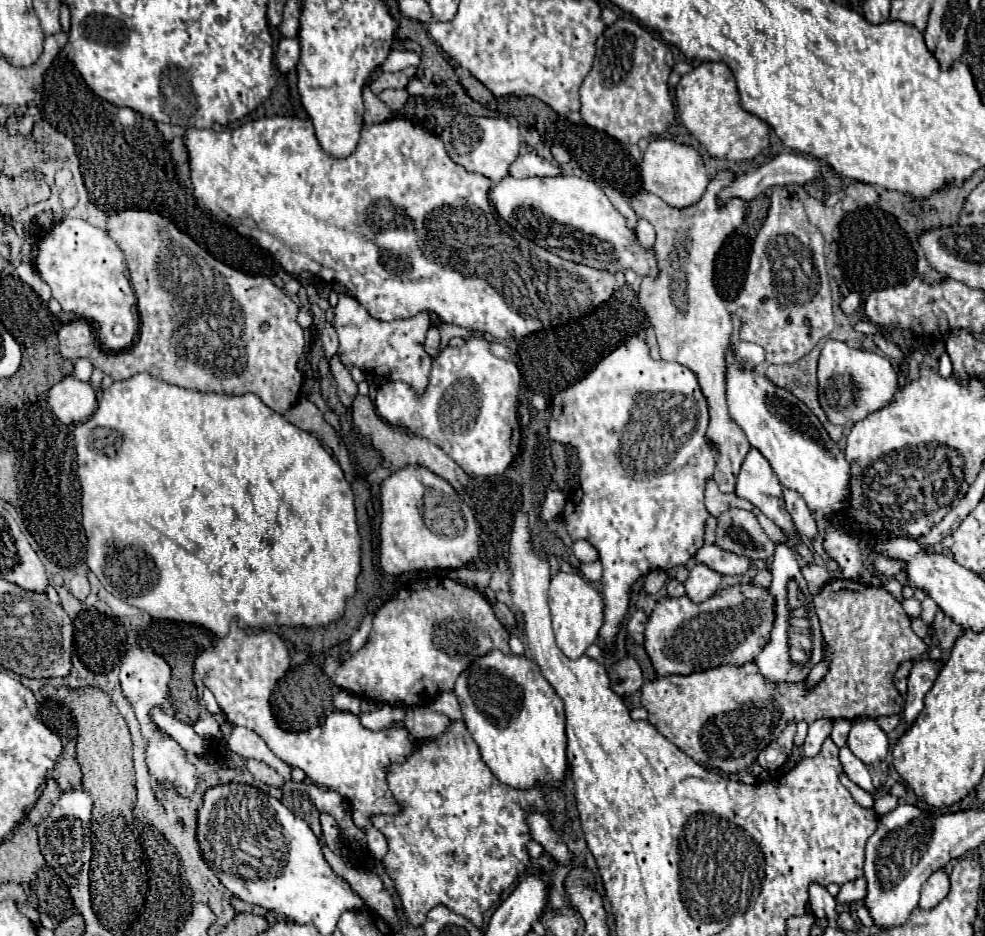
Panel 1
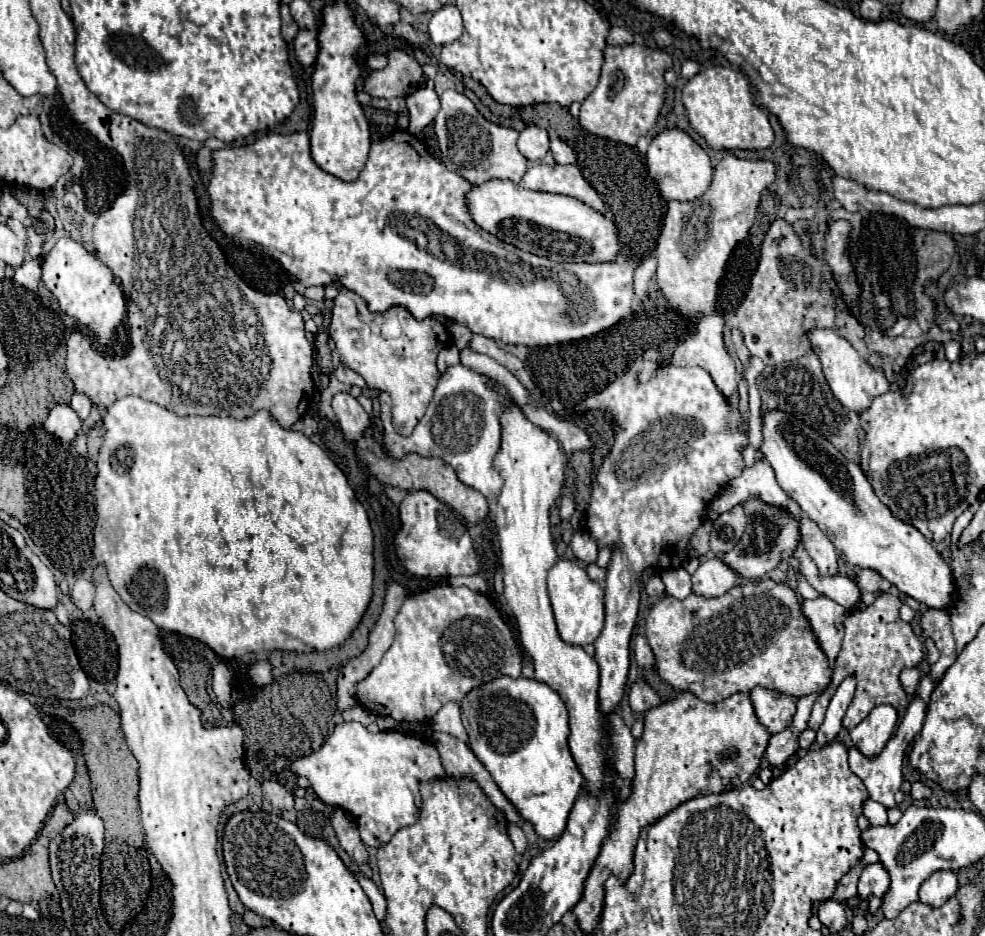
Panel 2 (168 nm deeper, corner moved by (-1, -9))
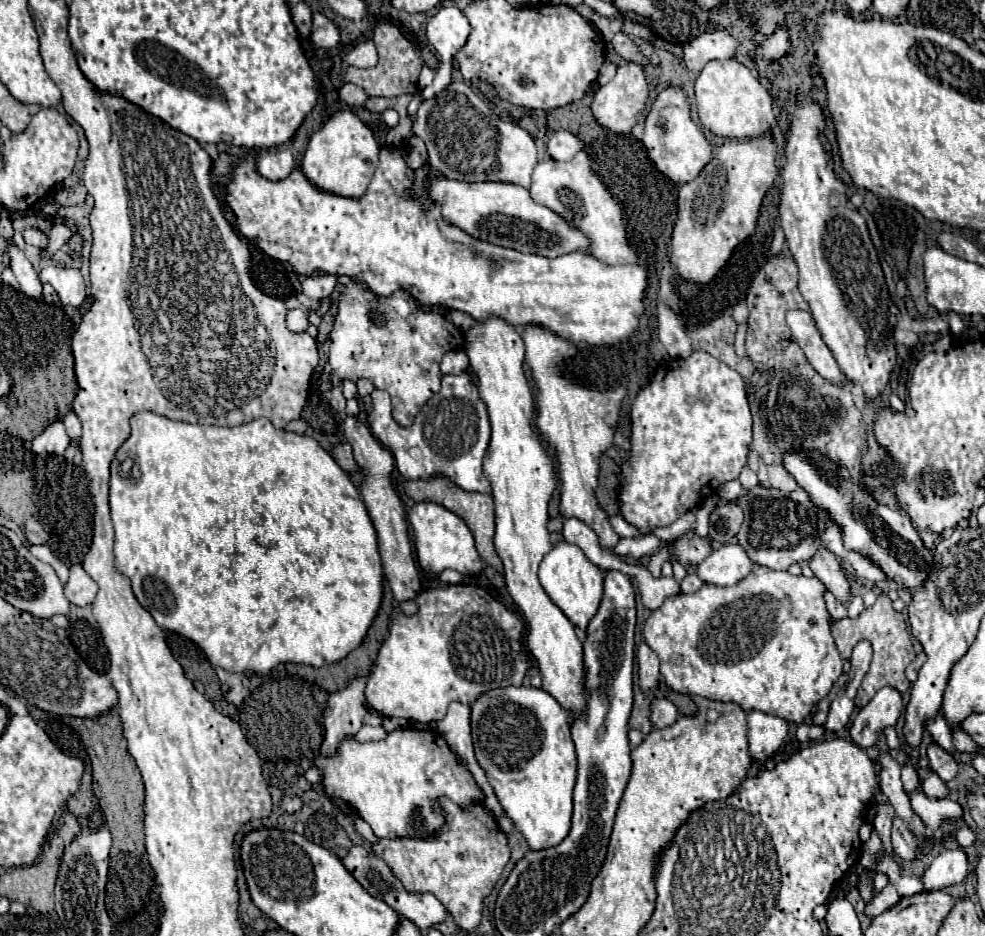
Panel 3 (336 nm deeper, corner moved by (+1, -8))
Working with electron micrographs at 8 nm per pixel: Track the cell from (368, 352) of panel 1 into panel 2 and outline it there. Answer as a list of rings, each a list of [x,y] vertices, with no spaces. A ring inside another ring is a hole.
[[[339,288],[329,334],[347,368],[361,374],[367,386],[393,396],[393,426],[399,434],[409,436],[433,398],[439,380],[439,370],[435,366],[437,352],[451,344],[451,336],[443,324],[435,318],[419,322],[405,308],[391,308],[381,316],[371,314],[365,300],[347,288]]]

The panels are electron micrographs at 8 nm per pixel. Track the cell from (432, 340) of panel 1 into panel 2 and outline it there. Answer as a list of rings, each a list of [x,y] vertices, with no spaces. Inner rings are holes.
[[[447,346],[437,356],[437,368],[439,368],[439,372],[443,372],[447,366],[453,366],[457,362],[459,362],[459,350],[457,350],[457,346]]]

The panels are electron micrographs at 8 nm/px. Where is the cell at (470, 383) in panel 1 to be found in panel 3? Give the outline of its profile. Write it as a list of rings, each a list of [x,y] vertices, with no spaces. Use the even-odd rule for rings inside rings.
[[[467,373],[445,375],[439,395],[433,395],[417,413],[413,425],[401,427],[391,417],[391,397],[387,391],[371,393],[373,411],[369,413],[369,429],[375,439],[387,447],[403,479],[431,479],[435,475],[451,479],[463,491],[491,493],[489,479],[483,475],[483,455],[491,439],[487,407],[479,399],[477,387]]]

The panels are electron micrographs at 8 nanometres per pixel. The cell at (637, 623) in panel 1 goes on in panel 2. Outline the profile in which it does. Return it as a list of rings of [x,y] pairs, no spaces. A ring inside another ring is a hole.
[[[637,634],[635,636],[635,642],[633,642],[633,652],[635,652],[635,660],[639,666],[643,668],[649,668],[655,664],[655,656],[651,652],[651,646],[647,642],[647,638],[643,634]]]

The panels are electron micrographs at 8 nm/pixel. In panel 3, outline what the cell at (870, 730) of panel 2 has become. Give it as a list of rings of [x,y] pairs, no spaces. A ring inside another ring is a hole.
[[[883,687],[855,717],[849,734],[859,747],[871,747],[878,740],[883,727],[893,727],[903,713],[903,697],[893,687]]]

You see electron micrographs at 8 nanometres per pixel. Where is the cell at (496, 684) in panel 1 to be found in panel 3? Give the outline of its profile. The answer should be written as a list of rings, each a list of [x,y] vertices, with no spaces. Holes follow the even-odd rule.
[[[505,687],[473,703],[475,755],[501,807],[533,851],[559,845],[571,829],[577,755],[567,711],[543,689]]]

